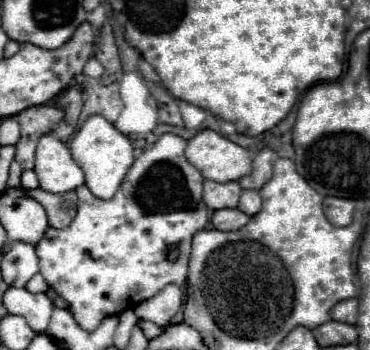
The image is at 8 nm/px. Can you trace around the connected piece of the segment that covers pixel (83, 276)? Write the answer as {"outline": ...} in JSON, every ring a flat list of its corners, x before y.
{"outline":[[163,134,133,162,123,184,111,200,99,200,87,186,79,186,79,206,71,226,63,230,49,226,45,236,35,244,45,282,71,304,69,312,83,330,91,332,105,316,119,316,125,310,133,310,139,302,151,298,151,294,157,294,167,284,183,286,187,282,191,238,195,232,205,228,209,214,201,198,203,176,187,162,183,154,185,146,187,142,181,136]]}

